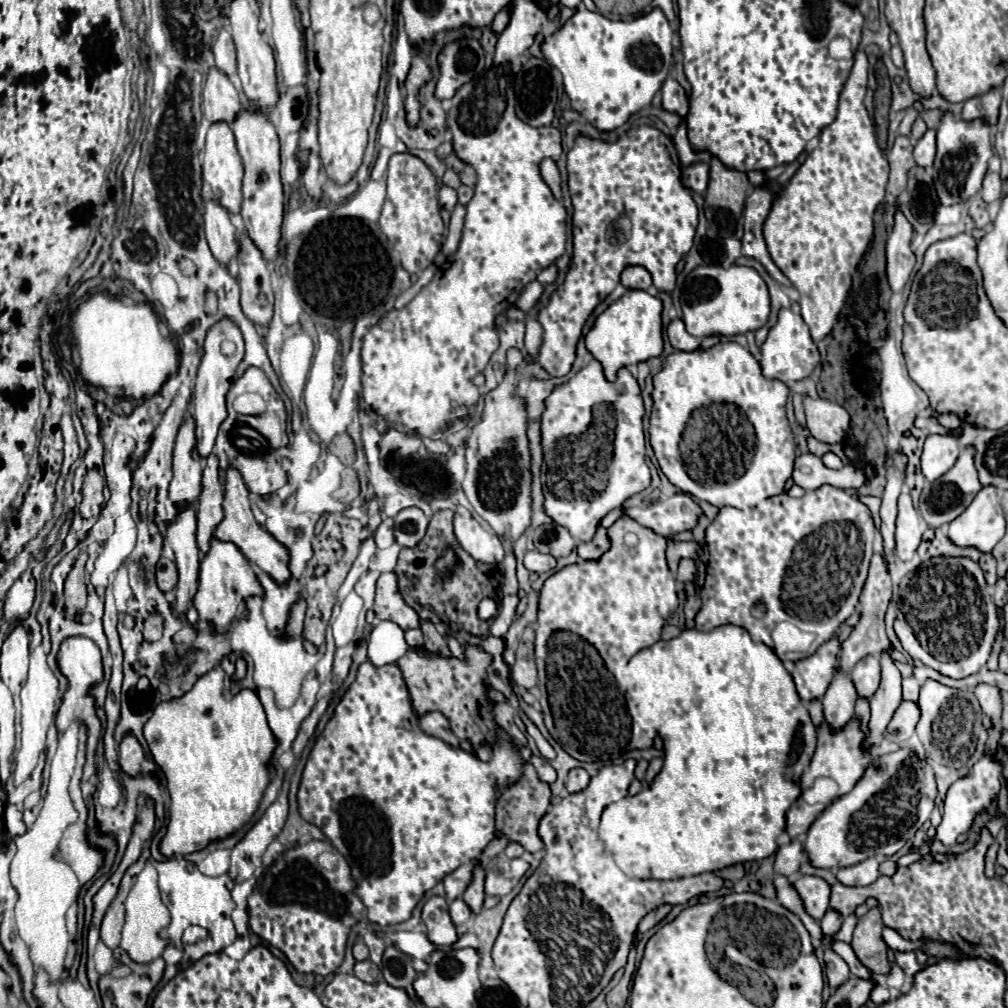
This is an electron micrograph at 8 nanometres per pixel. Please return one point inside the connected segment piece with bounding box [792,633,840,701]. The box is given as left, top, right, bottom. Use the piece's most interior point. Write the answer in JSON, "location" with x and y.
{"location":[812,675]}

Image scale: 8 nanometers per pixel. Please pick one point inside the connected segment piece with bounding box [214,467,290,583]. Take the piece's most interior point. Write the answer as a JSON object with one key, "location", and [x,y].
{"location":[239,526]}

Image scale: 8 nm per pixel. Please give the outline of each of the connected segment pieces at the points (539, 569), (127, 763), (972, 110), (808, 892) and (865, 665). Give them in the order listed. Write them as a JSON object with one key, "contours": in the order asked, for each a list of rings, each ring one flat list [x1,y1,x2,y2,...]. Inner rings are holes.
{"contours":[[[528,551,526,557,524,557,524,567,528,571,536,571,536,573,546,573,546,571,552,571,556,567,556,559,554,557,548,557,540,551]],[[130,733,124,735,124,739,118,745,118,757,120,757,118,763,124,773,128,773,132,777,140,773,140,763,144,759,144,751,134,735,130,735]],[[992,89,986,95,968,99,964,103,964,111,962,111,962,119,964,121,974,121,974,119,982,119,988,125,996,125,998,121,998,109,1000,109,1000,91]],[[800,877,794,881,794,889,802,899,802,905,810,917,820,921,828,909,828,897,830,897,830,885,826,881,820,881,818,877]],[[866,655,856,663,856,667,850,671,850,677,858,689,858,695,872,697,876,691,876,685,880,683,880,663,876,657]]]}

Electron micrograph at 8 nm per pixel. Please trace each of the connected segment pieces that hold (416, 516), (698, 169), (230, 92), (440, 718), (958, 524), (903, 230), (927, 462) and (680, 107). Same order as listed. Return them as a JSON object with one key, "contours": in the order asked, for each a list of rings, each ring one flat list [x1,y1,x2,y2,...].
{"contours":[[[418,507,402,509,394,517,394,537,400,547,416,547,428,527,428,517]],[[690,165,688,169,682,169,682,185,690,193,704,193,708,185,708,165]],[[212,67,202,91,202,107,208,121,232,121,242,109,242,99,226,73]],[[432,711,432,713,422,715,422,717,420,717,420,727,422,727,424,733,428,733,428,735,432,735,432,737,438,737,438,739,442,739,444,743,448,743,448,745,452,745,452,747,460,747,460,741,458,741,456,735,452,733,450,723,448,723,448,719,446,719,442,713]],[[984,487,970,507,948,525,948,539,958,547,976,547,990,553,1004,535,1004,513,998,505,996,489]],[[896,213,896,223,892,229,892,235,886,243,886,257,888,257,888,281,894,291,900,291,908,277,910,271,916,263,916,257,910,249,910,239,912,239,912,227,906,221,902,213]],[[928,435,922,451,922,475,928,481,936,481,942,477,954,463,960,453,958,441,954,437,942,437,942,435]],[[668,77,662,87,662,109,684,117,688,113,688,97,676,79]]]}

